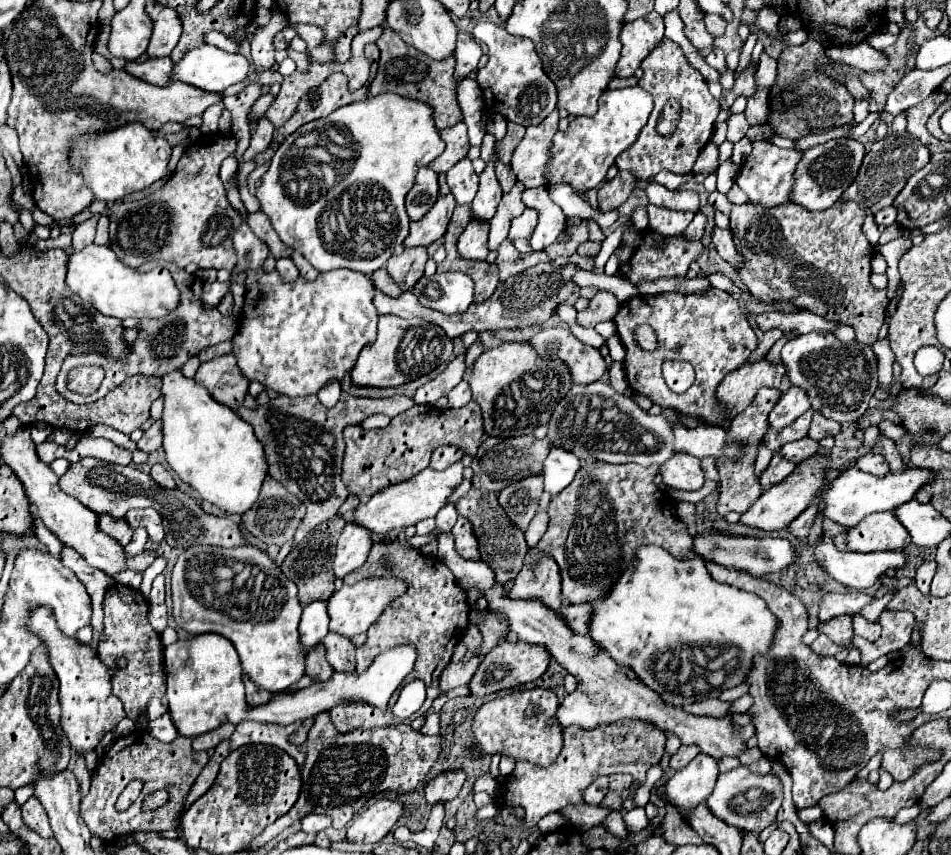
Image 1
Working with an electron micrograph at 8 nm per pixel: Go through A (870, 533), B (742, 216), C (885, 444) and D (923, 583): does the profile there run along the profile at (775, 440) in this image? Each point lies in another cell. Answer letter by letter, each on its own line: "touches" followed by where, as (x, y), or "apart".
A: apart
B: touches (862, 343)
C: apart
D: apart

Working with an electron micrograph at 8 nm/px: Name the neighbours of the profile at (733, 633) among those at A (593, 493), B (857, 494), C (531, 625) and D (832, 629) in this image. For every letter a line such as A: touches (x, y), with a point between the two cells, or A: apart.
A: touches (634, 560)
B: apart
C: touches (605, 651)
D: apart

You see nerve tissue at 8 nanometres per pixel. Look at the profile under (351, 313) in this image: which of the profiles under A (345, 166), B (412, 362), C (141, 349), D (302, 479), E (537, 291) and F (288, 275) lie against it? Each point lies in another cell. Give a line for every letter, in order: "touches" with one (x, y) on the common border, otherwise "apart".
A: touches (348, 269)
B: touches (367, 343)
C: touches (234, 330)
D: touches (297, 396)
E: touches (373, 303)
F: touches (283, 279)

